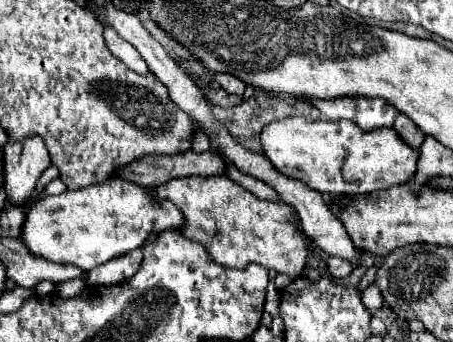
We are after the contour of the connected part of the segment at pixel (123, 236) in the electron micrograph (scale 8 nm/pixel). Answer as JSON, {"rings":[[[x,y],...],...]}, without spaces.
{"rings":[[[111,177],[85,189],[33,201],[25,213],[21,241],[33,257],[91,271],[109,259],[141,247],[151,233],[177,229],[181,223],[183,215],[171,201],[153,203],[151,189]]]}

